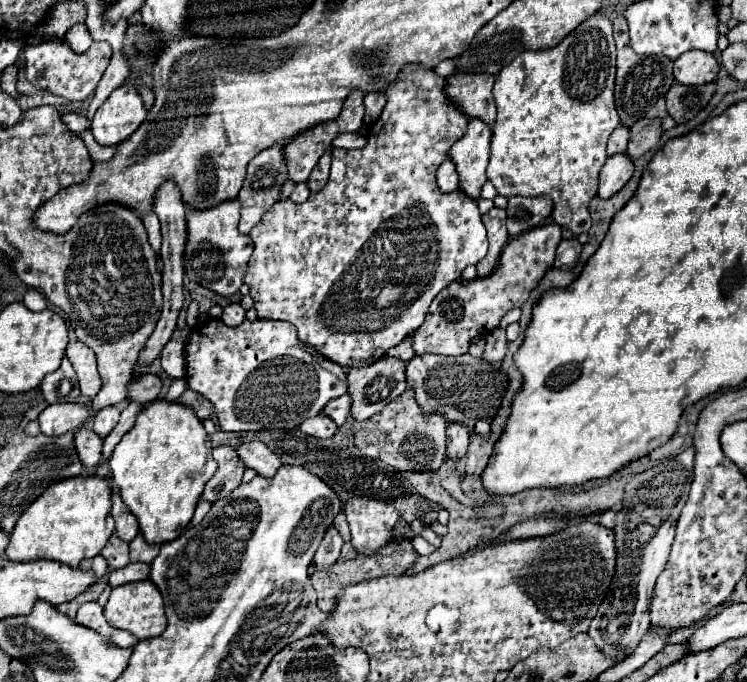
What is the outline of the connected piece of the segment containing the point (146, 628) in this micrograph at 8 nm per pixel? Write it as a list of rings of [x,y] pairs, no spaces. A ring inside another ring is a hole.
[[[142,580],[142,584],[124,584],[114,588],[108,604],[104,606],[104,616],[112,626],[132,632],[134,636],[138,636],[138,640],[158,636],[166,630],[166,614],[164,614],[162,596],[154,588],[154,584],[150,584],[148,580]]]

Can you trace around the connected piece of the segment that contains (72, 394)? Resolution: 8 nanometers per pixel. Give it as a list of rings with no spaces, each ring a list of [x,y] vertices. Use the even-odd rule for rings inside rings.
[[[64,358],[60,368],[42,380],[40,390],[48,404],[76,402],[76,396],[80,394],[80,390],[78,390],[78,380],[72,364]]]

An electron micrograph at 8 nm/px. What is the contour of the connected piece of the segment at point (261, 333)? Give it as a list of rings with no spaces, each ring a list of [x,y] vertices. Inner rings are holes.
[[[220,318],[200,320],[190,328],[186,340],[186,382],[188,388],[214,404],[218,424],[226,432],[296,428],[306,418],[322,412],[328,400],[346,394],[346,372],[340,364],[326,360],[320,352],[298,340],[296,328],[282,320],[244,320],[240,326],[226,326]]]

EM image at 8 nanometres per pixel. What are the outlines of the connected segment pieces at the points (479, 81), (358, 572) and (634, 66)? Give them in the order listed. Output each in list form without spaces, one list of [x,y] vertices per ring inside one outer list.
[[[454,72],[448,78],[446,96],[470,118],[480,118],[492,126],[496,120],[492,86],[494,76],[482,76],[476,72]]]
[[[394,538],[384,550],[382,550],[382,556],[362,556],[358,554],[352,544],[344,544],[342,546],[342,554],[338,558],[338,562],[328,570],[328,572],[322,572],[318,574],[316,578],[316,572],[310,576],[312,578],[312,586],[316,590],[316,584],[318,584],[318,594],[322,598],[318,598],[318,608],[326,614],[330,614],[334,608],[336,608],[336,598],[338,594],[346,588],[346,586],[352,586],[352,584],[360,584],[360,582],[366,582],[366,580],[374,580],[374,578],[382,578],[382,576],[402,576],[406,574],[406,570],[412,566],[412,562],[416,560],[416,550],[412,548],[410,540],[408,538]]]
[[[616,16],[614,20],[614,40],[616,40],[616,50],[618,50],[618,70],[616,70],[616,108],[620,114],[620,120],[626,126],[632,126],[636,120],[644,118],[646,110],[650,110],[660,96],[668,92],[668,88],[674,84],[672,76],[672,60],[666,56],[640,56],[630,48],[628,40],[628,26],[624,16]]]

